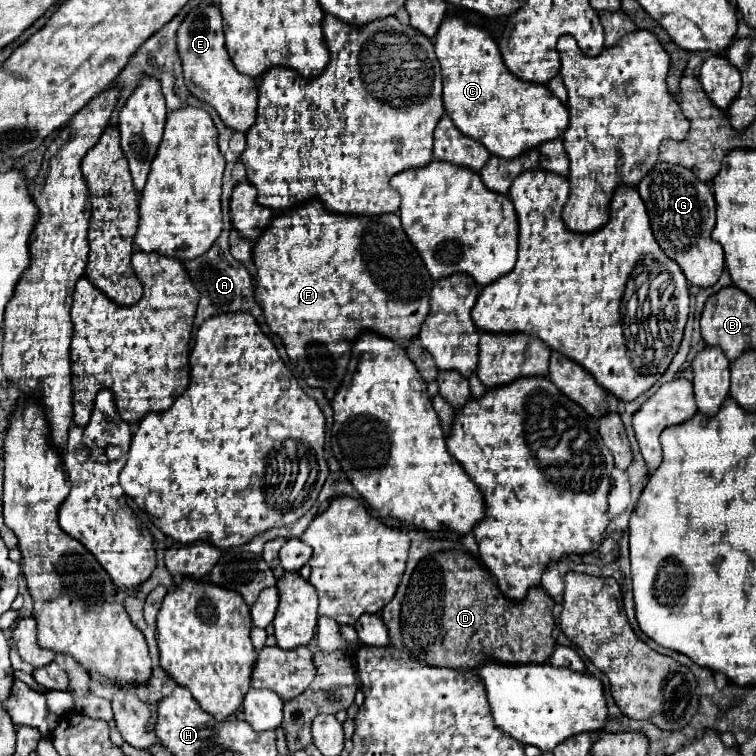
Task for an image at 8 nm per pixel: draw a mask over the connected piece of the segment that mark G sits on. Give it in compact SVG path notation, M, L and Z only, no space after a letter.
M659 161L641 179L637 189L647 207L653 235L665 255L677 261L691 285L713 285L719 279L725 261L721 245L711 239L711 231L715 227L715 199L709 183L699 181L695 173L685 167Z

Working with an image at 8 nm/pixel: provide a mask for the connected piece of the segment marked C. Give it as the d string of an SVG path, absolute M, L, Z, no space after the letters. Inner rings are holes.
M445 17L435 35L435 55L443 73L443 103L455 127L483 143L489 153L513 159L549 139L563 137L569 123L565 105L541 83L521 81L507 71L497 41L463 17Z

